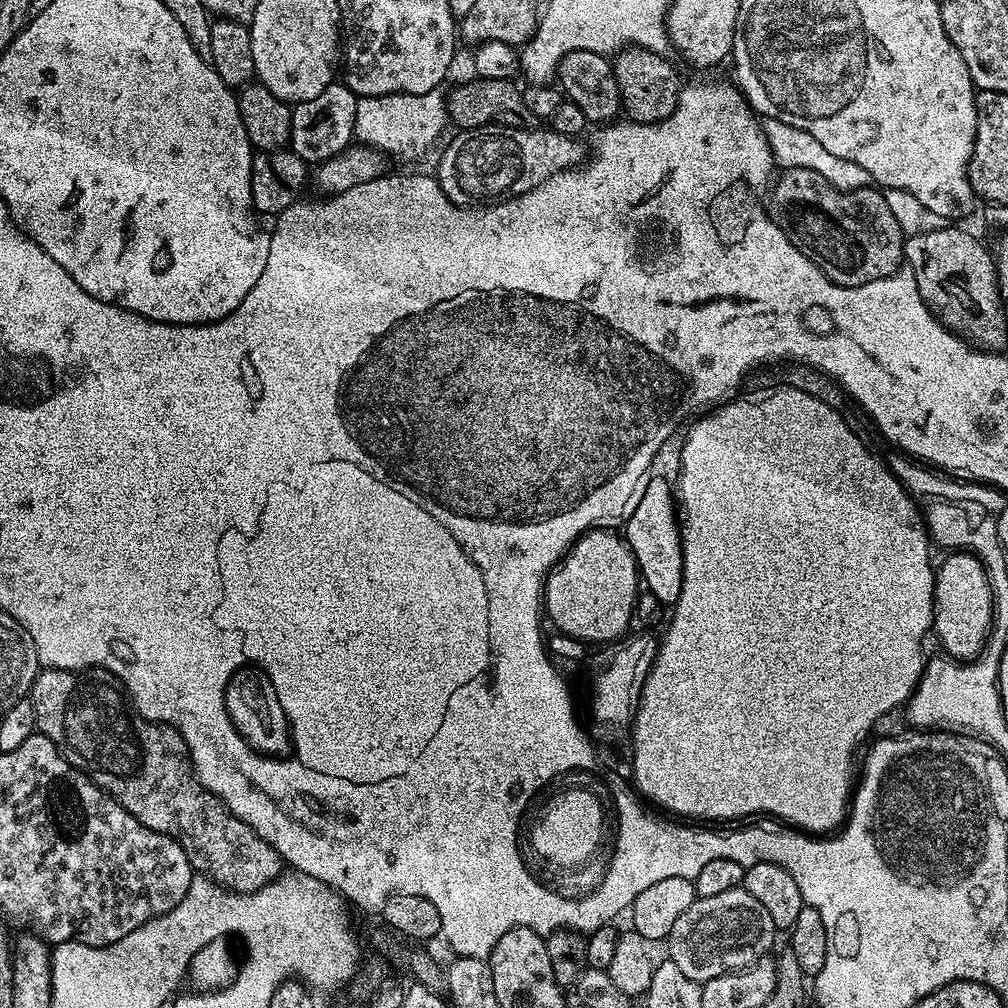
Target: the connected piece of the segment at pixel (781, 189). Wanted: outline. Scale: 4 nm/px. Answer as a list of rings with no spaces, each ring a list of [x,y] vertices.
[[[789,168],[781,173],[770,188],[772,204],[778,208],[777,223],[809,256],[818,261],[828,279],[847,288],[853,288],[869,284],[883,276],[890,276],[905,263],[906,234],[900,228],[898,218],[894,218],[889,197],[883,191],[869,186],[843,192],[835,188],[826,178],[822,178],[822,174],[805,168]]]

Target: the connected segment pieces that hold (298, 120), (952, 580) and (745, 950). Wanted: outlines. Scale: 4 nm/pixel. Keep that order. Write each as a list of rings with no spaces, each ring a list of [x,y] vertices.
[[[333,82],[318,94],[318,98],[301,100],[292,108],[292,138],[290,141],[291,151],[296,152],[304,159],[305,164],[315,166],[323,164],[325,160],[334,158],[345,151],[353,143],[356,134],[356,93],[351,92],[347,83]]]
[[[954,552],[951,553],[940,566],[937,567],[937,570],[935,571],[935,578],[936,578],[936,584],[935,584],[935,598],[933,600],[933,631],[934,634],[936,632],[943,648],[947,651],[945,652],[951,659],[957,659],[961,662],[967,662],[974,658],[977,648],[978,648],[978,624],[984,624],[984,629],[986,628],[987,624],[990,624],[992,622],[992,614],[994,611],[994,590],[991,586],[991,579],[989,578],[988,573],[986,572],[984,568],[983,561],[980,560],[980,558],[973,553],[965,553],[965,552]]]
[[[741,886],[734,890],[726,890],[726,894],[714,894],[714,898],[695,899],[670,930],[666,939],[666,945],[668,945],[666,956],[674,962],[674,966],[678,966],[678,970],[682,970],[682,974],[686,974],[686,978],[703,982],[724,976],[727,972],[738,972],[750,968],[756,961],[765,959],[769,955],[768,951],[771,950],[776,936],[778,936],[778,930],[770,914],[766,914],[762,902],[758,902],[758,898],[754,898]]]

